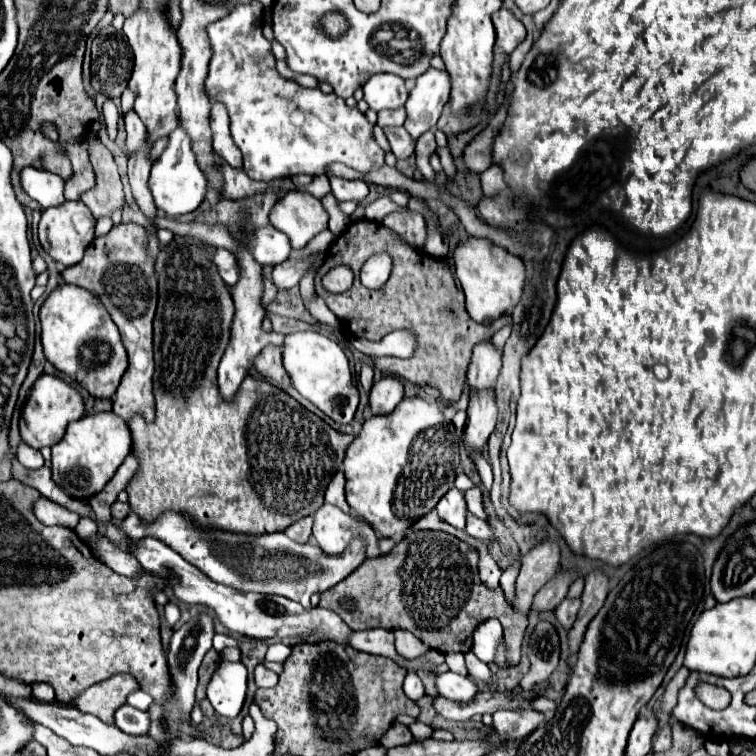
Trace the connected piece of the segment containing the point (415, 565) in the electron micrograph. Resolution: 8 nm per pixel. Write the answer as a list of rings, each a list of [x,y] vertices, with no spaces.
[[[410,532],[392,552],[366,560],[366,564],[356,568],[342,584],[336,584],[330,592],[322,592],[320,606],[338,612],[352,630],[402,628],[444,654],[468,652],[472,648],[474,628],[488,618],[498,618],[502,626],[506,626],[508,660],[514,666],[520,660],[520,646],[528,620],[506,604],[500,588],[488,590],[480,582],[476,562],[478,552],[450,534]]]

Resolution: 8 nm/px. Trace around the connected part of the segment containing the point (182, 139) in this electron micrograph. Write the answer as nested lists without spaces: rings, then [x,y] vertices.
[[[178,126],[170,134],[168,148],[154,162],[148,186],[150,186],[150,192],[154,196],[156,208],[164,210],[166,216],[170,216],[170,218],[176,218],[180,214],[188,214],[188,212],[196,210],[200,206],[200,202],[204,200],[206,176],[196,162],[196,156],[192,152],[192,144],[190,144],[190,136],[186,134],[186,130],[182,126]]]

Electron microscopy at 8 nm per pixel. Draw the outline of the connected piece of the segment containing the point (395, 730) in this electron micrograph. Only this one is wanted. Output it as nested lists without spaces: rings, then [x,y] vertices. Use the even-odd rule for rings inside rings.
[[[392,724],[390,730],[388,730],[388,732],[382,736],[382,740],[380,740],[380,744],[382,744],[384,748],[404,746],[404,744],[410,744],[410,742],[414,742],[414,738],[412,738],[408,726],[404,726],[404,724]]]

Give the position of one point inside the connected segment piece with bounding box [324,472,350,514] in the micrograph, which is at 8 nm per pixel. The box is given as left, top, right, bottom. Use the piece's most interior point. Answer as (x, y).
(334, 494)

